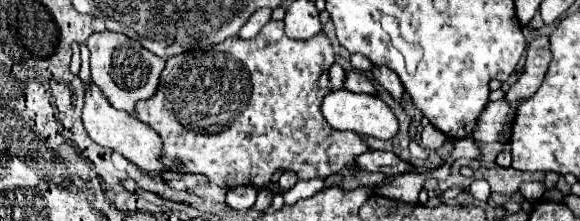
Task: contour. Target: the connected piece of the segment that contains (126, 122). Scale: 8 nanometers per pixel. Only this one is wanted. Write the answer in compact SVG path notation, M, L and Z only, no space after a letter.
M91 84L85 90L83 124L85 124L85 130L87 130L87 134L91 136L93 142L97 142L99 146L105 146L105 148L111 148L111 150L119 152L123 158L127 158L131 164L135 164L149 178L161 180L163 172L177 172L175 168L167 168L165 164L161 164L163 140L159 138L159 134L155 134L153 128L143 124L135 114L127 114L127 112L121 112L121 110L115 110L107 102L107 98L103 94L99 94L99 88L95 88L95 84Z

